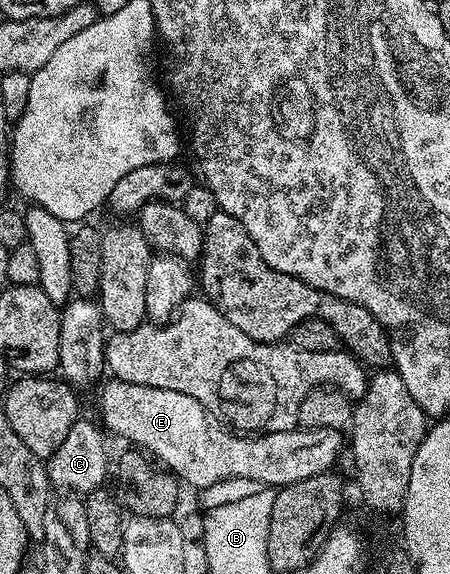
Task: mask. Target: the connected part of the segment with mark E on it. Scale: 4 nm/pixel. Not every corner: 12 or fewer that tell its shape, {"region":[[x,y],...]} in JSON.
{"region":[[115,376],[103,429],[185,487],[329,473],[334,428],[245,436],[186,392]]}

